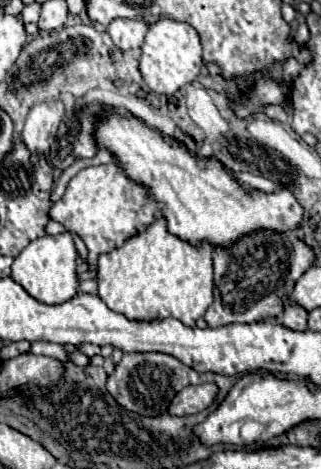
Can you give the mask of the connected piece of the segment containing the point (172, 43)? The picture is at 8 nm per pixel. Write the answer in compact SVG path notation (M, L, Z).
M159 20L149 26L143 42L143 54L139 60L139 72L145 84L157 94L175 94L181 86L197 80L201 70L201 40L189 24L177 24L175 20Z

